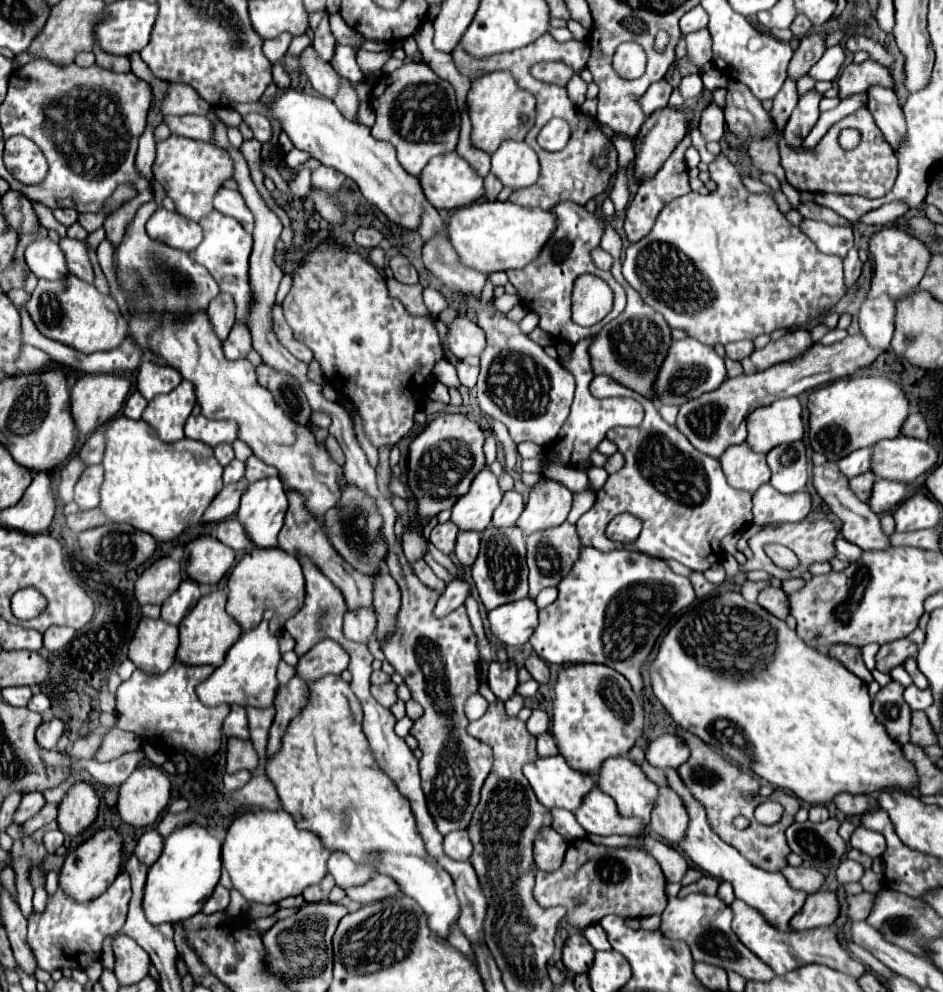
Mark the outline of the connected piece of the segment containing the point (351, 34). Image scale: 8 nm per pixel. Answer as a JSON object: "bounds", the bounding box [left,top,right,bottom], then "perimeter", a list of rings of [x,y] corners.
{"bounds":[329,13,361,47],"perimeter":[[[339,13],[329,15],[329,27],[331,27],[331,33],[335,35],[337,43],[341,43],[341,45],[351,45],[351,47],[355,47],[357,43],[361,43],[361,35],[355,33],[349,25],[345,25],[345,21],[341,19]]]}

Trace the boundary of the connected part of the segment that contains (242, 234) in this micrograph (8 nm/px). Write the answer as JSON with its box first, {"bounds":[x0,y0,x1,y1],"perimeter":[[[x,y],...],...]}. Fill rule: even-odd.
{"bounds":[193,211,253,325],"perimeter":[[[211,211],[209,215],[205,215],[199,221],[199,225],[203,227],[203,241],[193,251],[195,261],[205,265],[207,271],[219,283],[219,289],[223,293],[229,293],[235,299],[237,321],[247,325],[249,323],[249,311],[253,307],[253,289],[251,289],[251,281],[249,281],[249,245],[253,245],[253,239],[239,225],[239,221],[235,221],[233,217],[227,217],[219,211]]]}

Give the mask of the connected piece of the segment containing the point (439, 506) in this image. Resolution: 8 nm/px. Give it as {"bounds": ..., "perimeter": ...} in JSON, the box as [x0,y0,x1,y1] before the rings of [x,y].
{"bounds":[403,413,485,563],"perimeter":[[[443,413],[433,419],[421,435],[413,439],[409,445],[409,473],[407,487],[417,497],[417,525],[411,525],[409,531],[403,533],[403,553],[409,563],[421,559],[427,549],[427,541],[421,533],[421,527],[437,513],[451,509],[455,501],[465,495],[471,487],[475,475],[485,467],[485,435],[479,423],[463,413]]]}

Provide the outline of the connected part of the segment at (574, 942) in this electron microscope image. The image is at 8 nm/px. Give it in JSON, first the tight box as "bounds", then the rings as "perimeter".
{"bounds":[563,933,595,975],"perimeter":[[[575,933],[565,941],[563,965],[571,975],[581,975],[589,971],[593,963],[593,955],[595,955],[595,949],[589,947],[589,943],[581,937],[581,933]]]}

